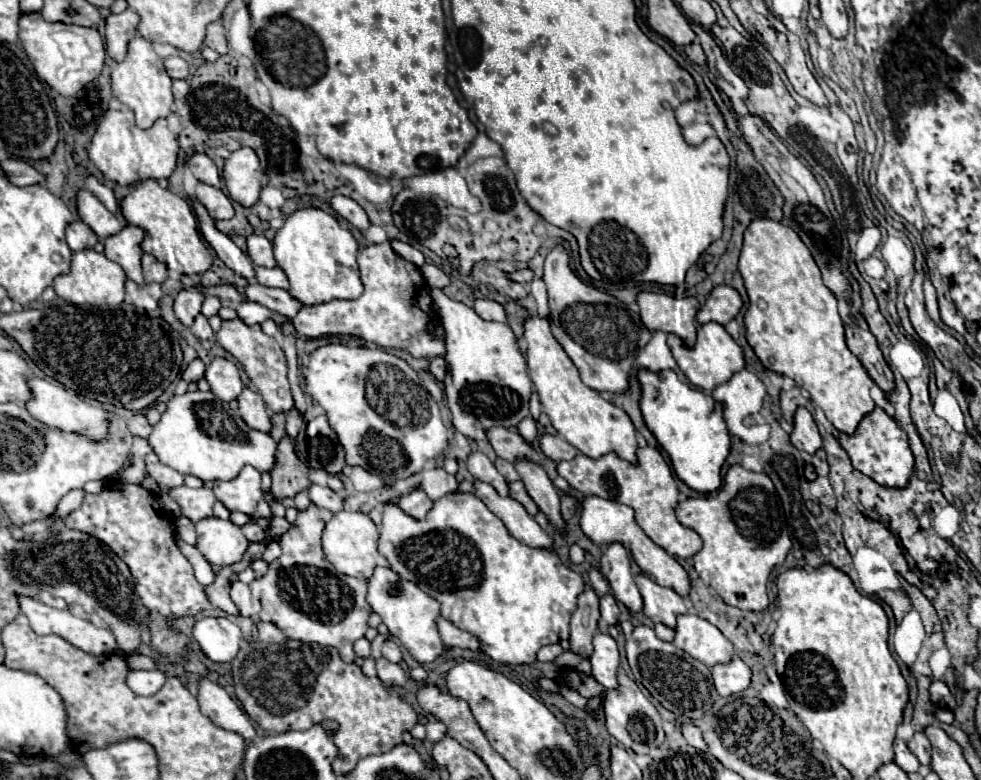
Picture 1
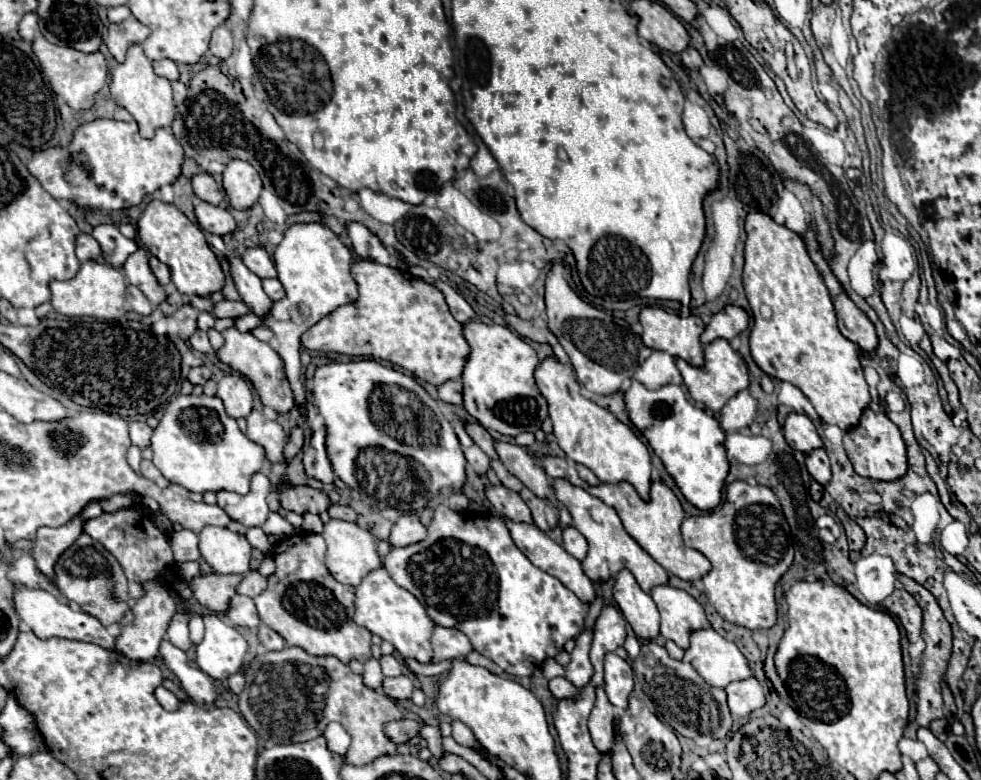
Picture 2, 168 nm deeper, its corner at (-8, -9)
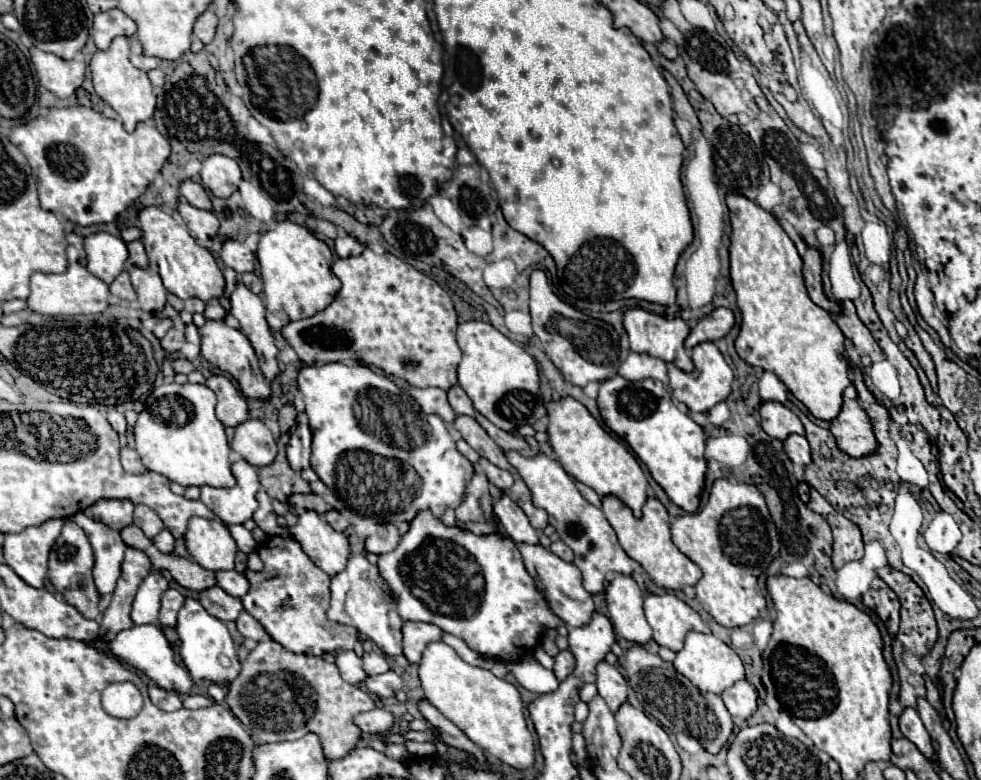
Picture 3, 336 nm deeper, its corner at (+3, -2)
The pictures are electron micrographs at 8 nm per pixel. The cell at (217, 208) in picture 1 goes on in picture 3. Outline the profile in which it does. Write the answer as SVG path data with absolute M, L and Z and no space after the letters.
M180 202L178 212L182 216L182 220L186 222L188 230L194 234L194 238L212 238L218 232L218 218L214 212L210 210L200 210L188 202Z

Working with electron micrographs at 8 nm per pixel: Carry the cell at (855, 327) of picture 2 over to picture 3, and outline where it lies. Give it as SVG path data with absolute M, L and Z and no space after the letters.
M808 248L806 256L804 256L804 282L806 282L806 288L808 288L808 294L810 294L812 302L816 302L820 308L828 310L832 316L838 316L842 312L842 306L836 300L830 300L824 294L824 286L822 286L822 256L814 248Z

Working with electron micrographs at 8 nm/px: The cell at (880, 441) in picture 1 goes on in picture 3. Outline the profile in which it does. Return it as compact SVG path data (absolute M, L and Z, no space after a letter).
M844 398L840 414L830 422L830 432L834 434L838 448L850 458L864 458L878 450L872 420L858 400Z

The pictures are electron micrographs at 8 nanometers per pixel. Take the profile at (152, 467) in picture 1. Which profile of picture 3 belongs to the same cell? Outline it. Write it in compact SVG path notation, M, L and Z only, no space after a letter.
M122 448L120 450L120 460L122 460L124 470L130 472L130 474L144 474L146 472L146 468L144 468L138 452L132 450L132 448Z

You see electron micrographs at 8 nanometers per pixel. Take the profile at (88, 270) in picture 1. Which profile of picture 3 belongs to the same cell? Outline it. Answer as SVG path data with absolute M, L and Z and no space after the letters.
M74 262L68 266L62 274L42 274L36 272L30 278L30 296L28 296L28 308L46 316L74 316L74 314L98 314L108 308L108 284L100 282L94 274L88 272L88 268L80 262Z

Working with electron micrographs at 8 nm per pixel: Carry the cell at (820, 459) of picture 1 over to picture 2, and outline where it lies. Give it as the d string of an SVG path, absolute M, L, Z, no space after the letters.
M813 449L811 453L807 453L805 465L817 483L827 485L827 481L831 479L831 467L829 467L829 457L827 457L825 449Z

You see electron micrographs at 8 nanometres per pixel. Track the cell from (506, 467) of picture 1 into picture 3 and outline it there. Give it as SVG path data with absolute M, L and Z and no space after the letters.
M480 458L480 470L484 470L484 474L488 476L488 480L498 488L498 490L508 490L514 482L514 476L506 470L500 470L498 466L494 466L492 462L488 462L486 458Z

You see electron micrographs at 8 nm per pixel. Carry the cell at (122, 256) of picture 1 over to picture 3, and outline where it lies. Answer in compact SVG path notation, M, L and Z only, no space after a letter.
M128 266L126 272L130 274L130 280L138 294L138 302L142 310L148 310L148 312L162 310L166 304L166 288L162 284L162 278L156 272L150 272L138 266Z

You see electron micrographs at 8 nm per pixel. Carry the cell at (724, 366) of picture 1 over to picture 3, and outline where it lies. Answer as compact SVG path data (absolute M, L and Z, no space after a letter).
M702 342L698 346L692 348L692 360L694 360L694 370L692 372L684 372L680 368L676 368L672 362L668 362L668 376L670 376L670 388L676 400L684 402L690 412L708 412L714 404L726 400L726 396L732 390L732 380L734 380L734 372L732 368L726 364L722 352L716 348L714 342Z

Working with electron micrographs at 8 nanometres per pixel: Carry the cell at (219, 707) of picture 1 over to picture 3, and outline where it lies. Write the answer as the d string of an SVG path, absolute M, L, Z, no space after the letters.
M134 626L130 630L120 632L112 642L108 642L108 652L112 656L124 660L126 664L140 668L146 676L150 676L164 690L172 690L178 694L190 694L190 690L194 686L188 670L184 670L184 666L176 664L174 650L168 646L168 640L158 626Z

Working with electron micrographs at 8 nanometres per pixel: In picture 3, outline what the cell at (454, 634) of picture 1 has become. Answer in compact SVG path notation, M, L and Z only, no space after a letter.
M404 622L402 634L404 634L404 656L408 658L408 662L420 662L424 648L430 642L442 640L442 630L426 622Z

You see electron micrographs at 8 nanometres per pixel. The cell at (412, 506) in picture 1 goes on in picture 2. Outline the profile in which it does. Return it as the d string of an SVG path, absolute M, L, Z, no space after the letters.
M401 515L401 519L393 525L389 535L391 547L407 547L411 543L423 541L427 537L427 529L421 525L417 515Z

